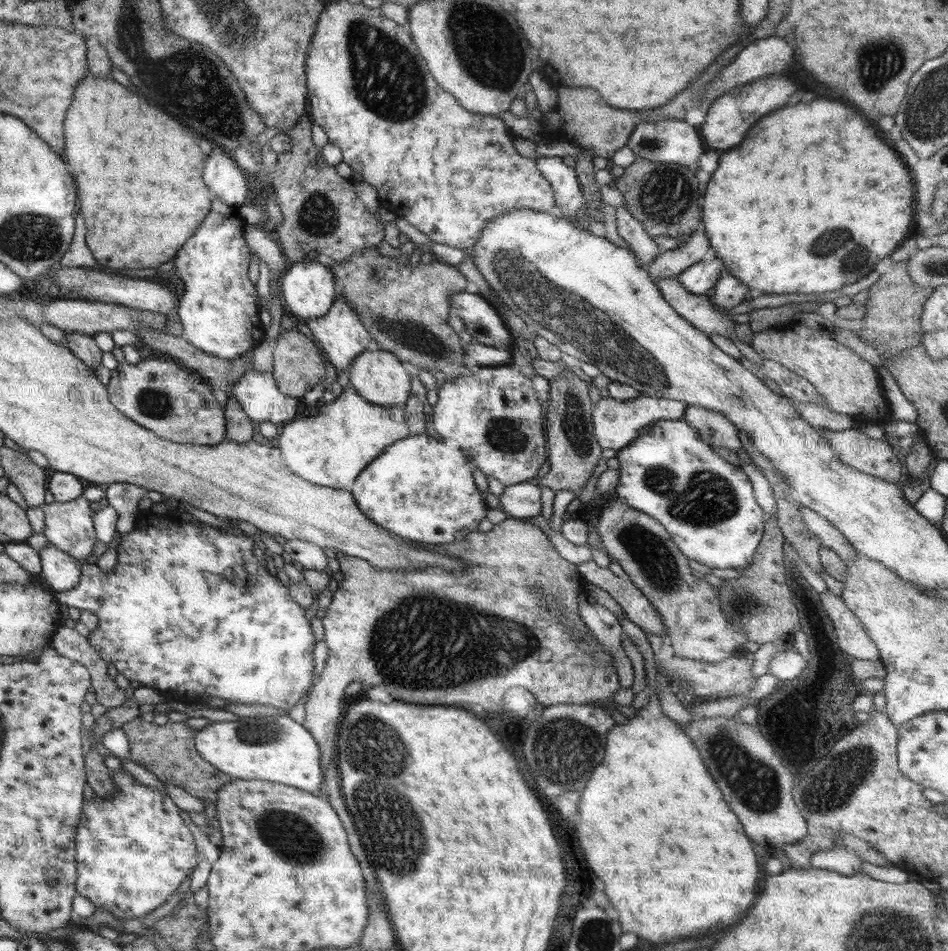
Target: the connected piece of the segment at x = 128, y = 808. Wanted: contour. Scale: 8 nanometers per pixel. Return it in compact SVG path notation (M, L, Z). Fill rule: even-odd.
M111 771L111 777L115 784L112 796L95 794L83 802L82 818L75 836L75 860L79 871L76 892L91 900L95 908L111 912L118 920L144 918L155 908L164 906L164 902L176 894L180 884L192 874L196 864L194 835L169 795L140 784L128 771Z

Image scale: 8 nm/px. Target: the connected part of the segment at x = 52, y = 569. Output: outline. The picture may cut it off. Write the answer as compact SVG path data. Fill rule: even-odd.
M50 542L39 551L39 557L41 572L38 578L45 588L59 594L78 586L83 562Z

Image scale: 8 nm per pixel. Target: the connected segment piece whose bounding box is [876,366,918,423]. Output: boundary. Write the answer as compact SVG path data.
M883 366L876 370L891 410L889 419L915 423L918 418L917 408L904 396L895 378Z

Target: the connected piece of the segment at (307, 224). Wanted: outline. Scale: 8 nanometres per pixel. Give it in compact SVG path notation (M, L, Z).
M308 114L295 128L286 132L291 138L292 148L290 152L278 154L276 170L271 172L271 185L284 217L280 227L275 230L279 245L290 264L302 261L310 250L316 250L331 262L345 262L357 250L378 249L380 242L385 239L385 226L358 200L353 182L342 178L334 166L324 162L320 154L322 149L312 144L310 120Z

